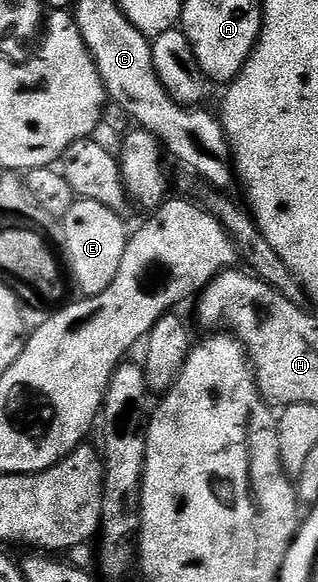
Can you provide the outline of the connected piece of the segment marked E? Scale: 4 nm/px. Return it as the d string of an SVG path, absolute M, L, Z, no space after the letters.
M81 198L75 199L72 210L61 217L62 244L66 247L65 263L83 297L98 296L112 286L112 278L116 278L116 270L120 270L120 258L124 258L128 239L128 228L126 232L126 224L122 220L125 219L108 206Z

